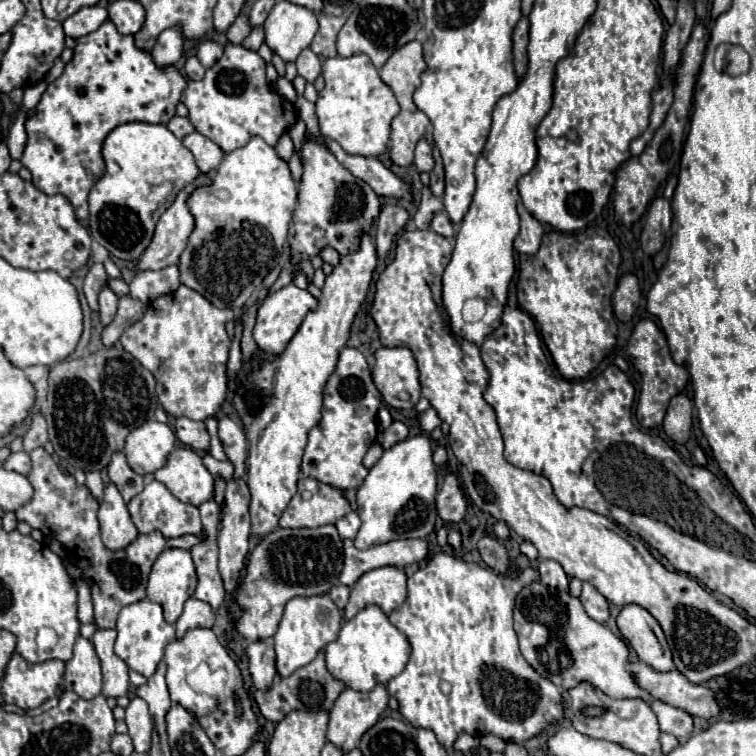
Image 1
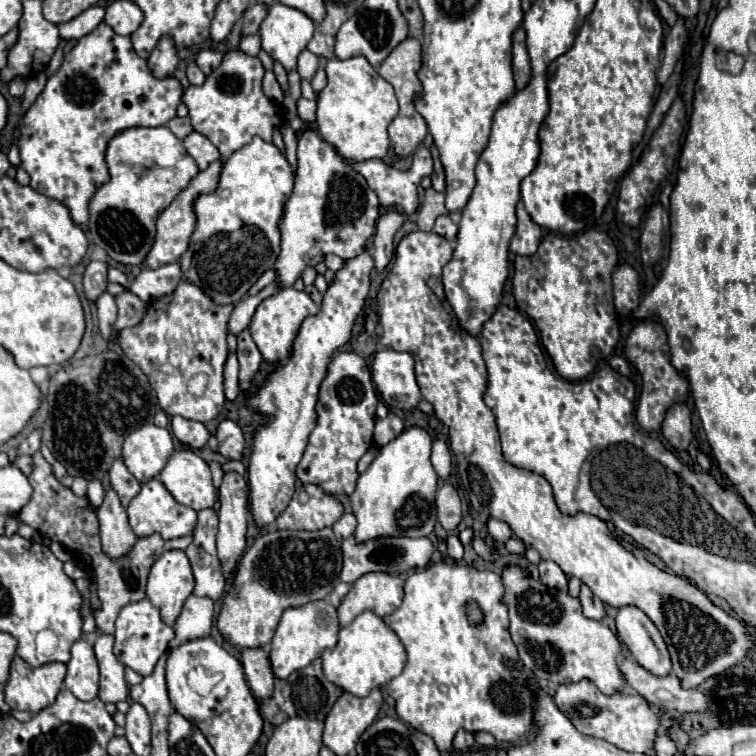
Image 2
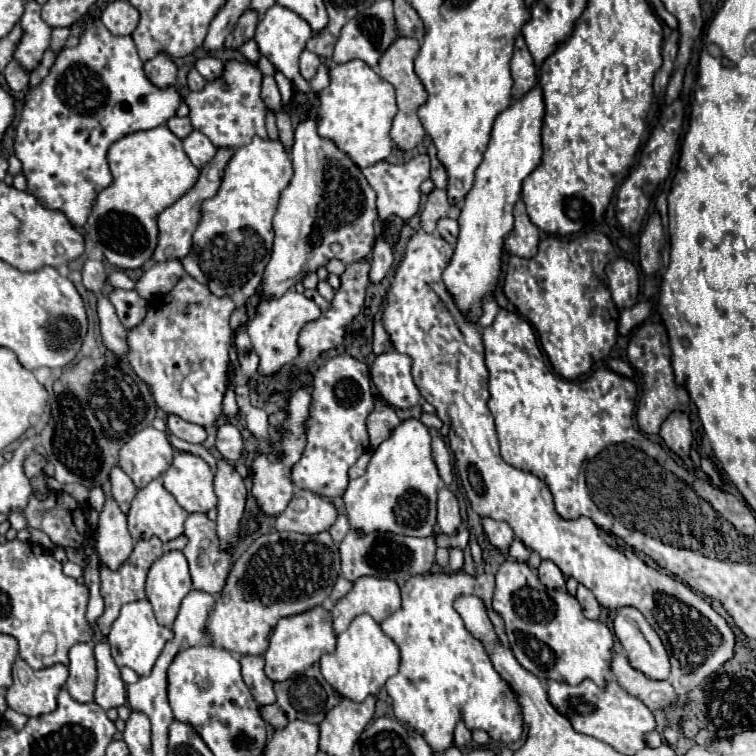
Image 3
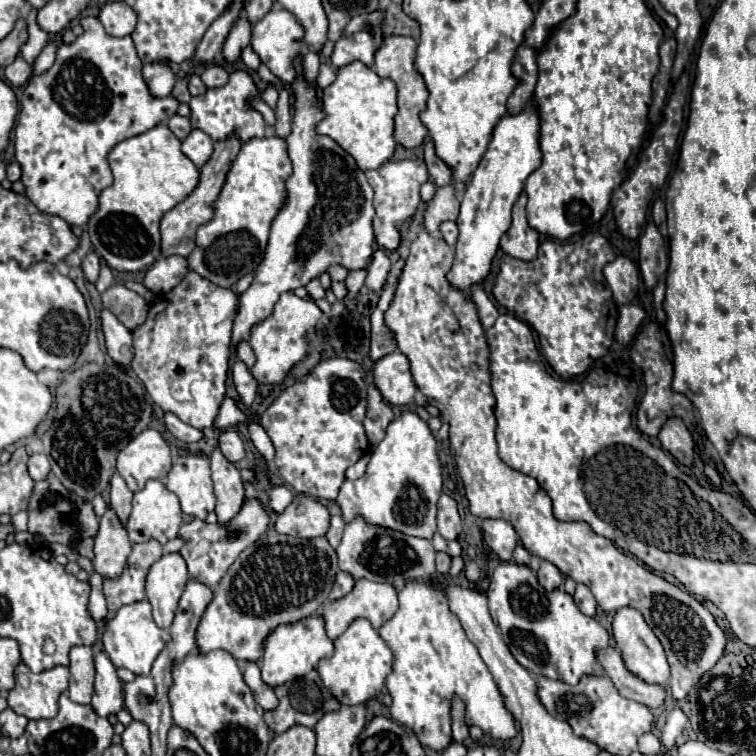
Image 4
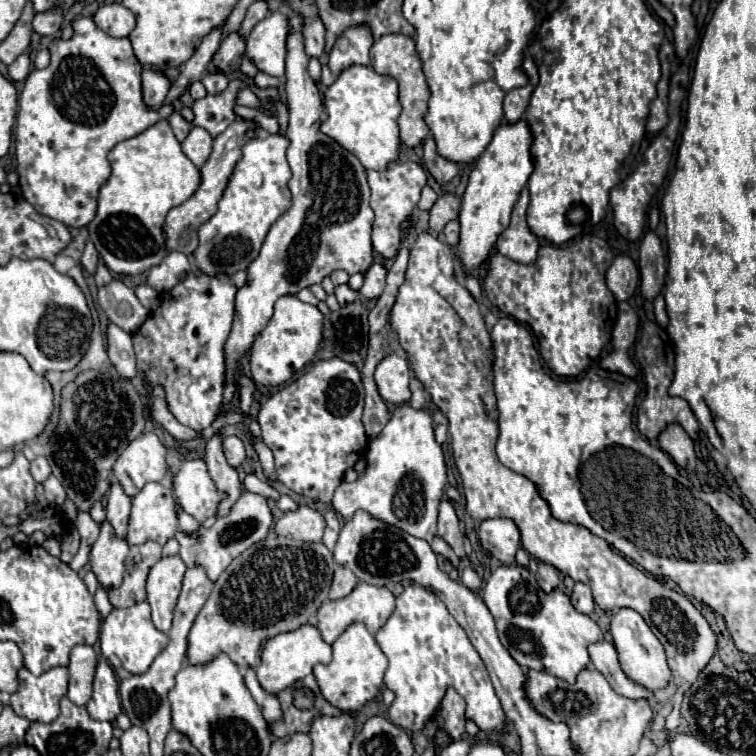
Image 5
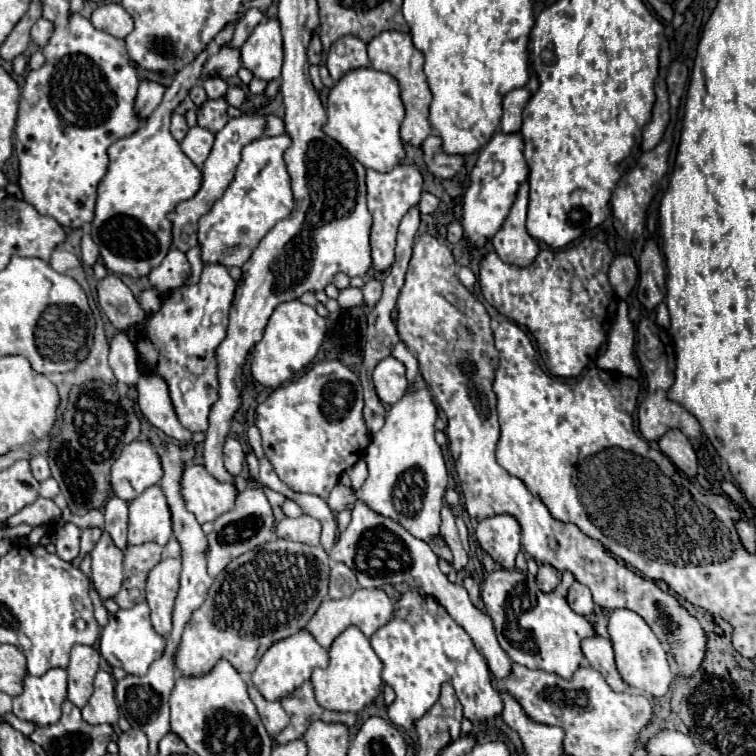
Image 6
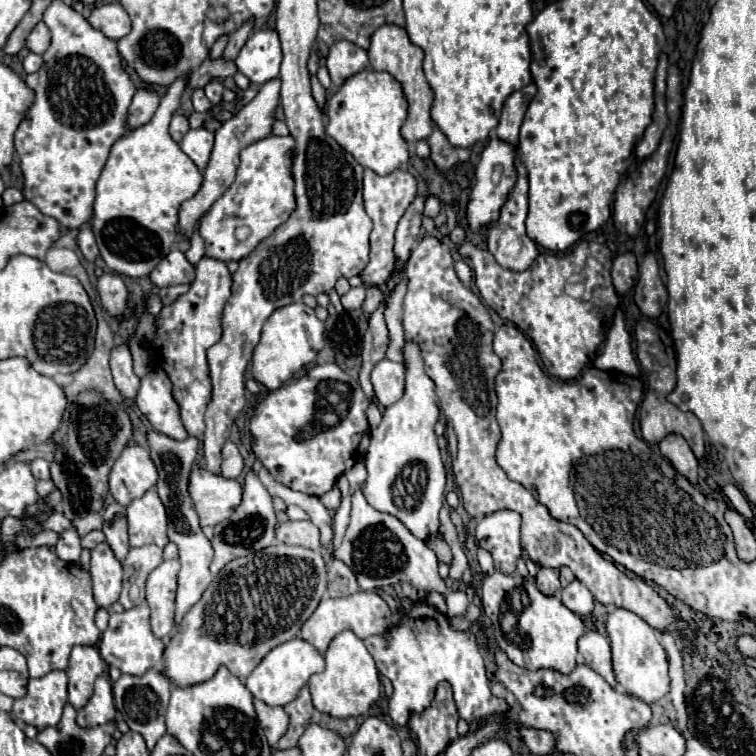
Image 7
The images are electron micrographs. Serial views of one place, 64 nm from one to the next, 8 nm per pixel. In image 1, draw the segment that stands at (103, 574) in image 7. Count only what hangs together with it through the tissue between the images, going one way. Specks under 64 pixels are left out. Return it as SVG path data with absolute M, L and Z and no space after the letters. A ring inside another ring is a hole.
M114 484L106 486L104 490L104 500L100 502L98 510L98 522L104 546L112 552L126 548L138 536L138 530L130 520L128 508Z

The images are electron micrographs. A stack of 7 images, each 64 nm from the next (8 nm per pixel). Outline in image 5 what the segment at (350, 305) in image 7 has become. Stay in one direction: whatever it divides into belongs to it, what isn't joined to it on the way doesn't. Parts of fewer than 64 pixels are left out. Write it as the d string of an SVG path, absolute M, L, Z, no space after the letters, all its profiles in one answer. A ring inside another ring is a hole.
M342 284L342 286L336 286L336 298L340 302L340 306L346 306L346 304L352 304L360 298L360 294L356 290L352 290L348 284Z

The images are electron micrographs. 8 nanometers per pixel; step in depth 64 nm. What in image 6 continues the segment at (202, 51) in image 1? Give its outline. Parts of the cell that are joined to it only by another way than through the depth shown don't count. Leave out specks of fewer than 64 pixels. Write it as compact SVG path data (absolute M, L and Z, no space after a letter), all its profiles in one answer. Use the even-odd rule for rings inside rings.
M206 78L206 80L202 82L202 86L204 86L204 90L206 90L206 94L208 94L210 100L222 98L224 92L226 92L226 88L228 88L222 78Z

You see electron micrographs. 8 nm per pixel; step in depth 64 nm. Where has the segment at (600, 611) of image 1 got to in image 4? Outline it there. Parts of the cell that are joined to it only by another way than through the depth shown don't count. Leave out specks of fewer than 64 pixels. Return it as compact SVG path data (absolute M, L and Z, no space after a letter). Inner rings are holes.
M576 584L576 592L574 592L572 598L574 598L574 602L576 602L576 606L580 608L582 614L586 614L586 616L594 616L596 614L596 600L594 600L594 596L592 596L588 586Z

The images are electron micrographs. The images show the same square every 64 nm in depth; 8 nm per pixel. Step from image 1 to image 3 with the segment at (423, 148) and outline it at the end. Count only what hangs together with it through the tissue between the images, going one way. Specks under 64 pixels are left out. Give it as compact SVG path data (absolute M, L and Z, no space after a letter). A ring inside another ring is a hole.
M418 154L414 160L406 162L404 166L392 166L390 162L378 162L376 166L362 170L366 180L376 192L376 206L378 206L378 220L384 224L392 218L410 220L420 206L420 184L430 178L430 160L426 154Z

